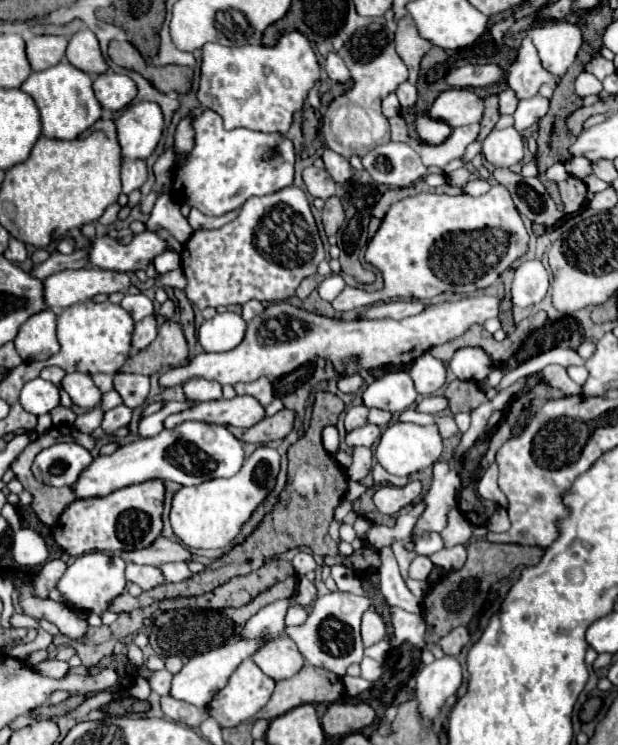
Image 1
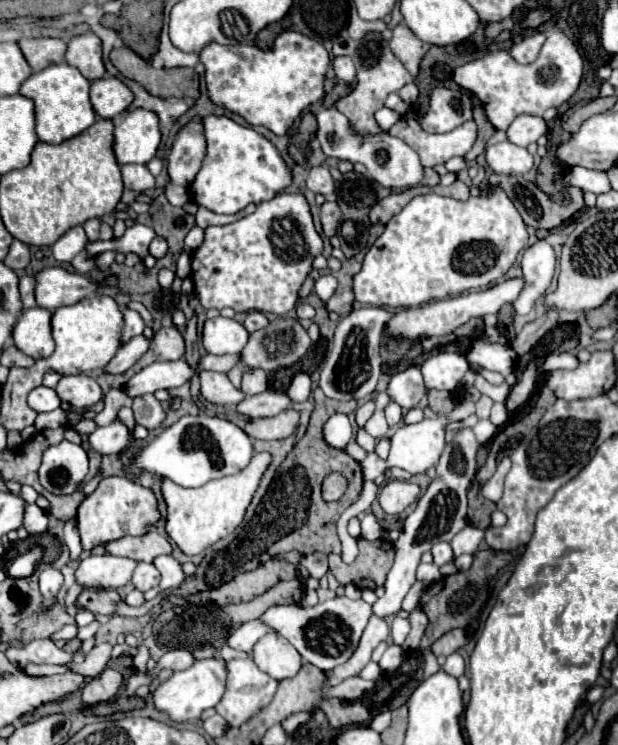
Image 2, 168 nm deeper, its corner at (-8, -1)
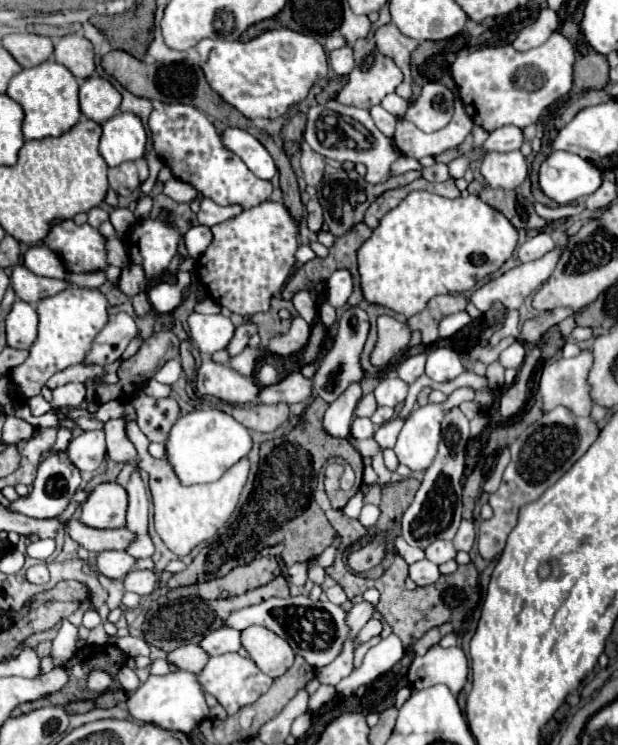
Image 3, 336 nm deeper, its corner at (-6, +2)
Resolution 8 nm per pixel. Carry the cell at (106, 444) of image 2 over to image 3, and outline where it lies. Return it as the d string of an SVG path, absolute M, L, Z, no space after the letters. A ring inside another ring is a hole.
M86 431L72 439L68 445L68 457L80 471L96 471L106 457L104 431Z

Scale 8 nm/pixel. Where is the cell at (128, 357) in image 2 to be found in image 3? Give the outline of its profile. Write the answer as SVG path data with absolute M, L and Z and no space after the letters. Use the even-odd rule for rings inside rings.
M86 363L86 365L72 365L60 373L54 373L50 377L50 381L46 383L50 389L56 389L58 385L70 383L70 381L80 381L86 383L92 377L104 377L106 375L106 367L104 365L96 365L96 363Z

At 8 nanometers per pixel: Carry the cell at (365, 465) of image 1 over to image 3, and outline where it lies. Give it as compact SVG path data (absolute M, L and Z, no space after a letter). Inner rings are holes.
M356 417L354 423L352 423L352 427L350 427L350 433L352 433L352 437L356 437L356 439L368 439L368 437L374 435L374 425L372 425L370 419L360 419L360 417Z

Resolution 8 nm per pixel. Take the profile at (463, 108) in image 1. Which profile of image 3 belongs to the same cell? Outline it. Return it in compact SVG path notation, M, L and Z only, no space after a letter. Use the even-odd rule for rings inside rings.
M426 83L420 97L406 111L404 119L414 123L418 129L432 133L448 125L454 109L454 93L442 83Z

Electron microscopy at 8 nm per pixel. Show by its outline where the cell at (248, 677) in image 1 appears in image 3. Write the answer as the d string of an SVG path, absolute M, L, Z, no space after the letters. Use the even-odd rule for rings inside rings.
M224 653L218 657L210 657L208 665L198 673L198 677L200 677L200 683L204 685L204 691L214 695L228 715L238 713L238 709L244 705L252 705L272 685L272 679L264 675L252 659L242 657L238 653Z

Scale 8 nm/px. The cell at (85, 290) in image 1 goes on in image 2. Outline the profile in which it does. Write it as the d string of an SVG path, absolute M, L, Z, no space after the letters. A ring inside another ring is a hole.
M44 268L32 278L36 282L36 304L50 312L60 308L62 304L76 304L96 290L96 284L92 284L88 278L68 272L64 268Z

